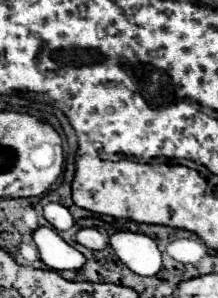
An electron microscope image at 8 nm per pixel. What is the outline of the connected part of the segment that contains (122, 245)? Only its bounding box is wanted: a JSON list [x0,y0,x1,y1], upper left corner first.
[114,232,162,276]

